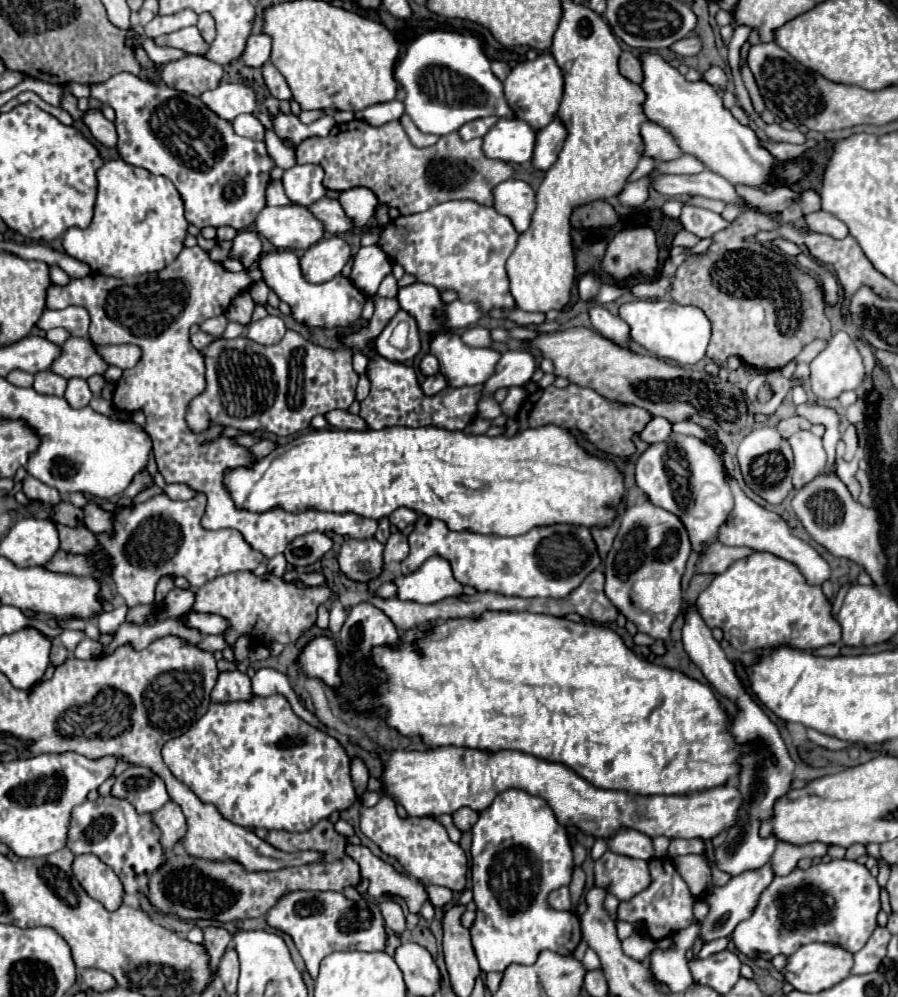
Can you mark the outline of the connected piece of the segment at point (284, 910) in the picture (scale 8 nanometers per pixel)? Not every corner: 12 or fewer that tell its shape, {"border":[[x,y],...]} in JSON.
{"border":[[295,891],[267,923],[313,979],[333,951],[385,951],[379,905]]}

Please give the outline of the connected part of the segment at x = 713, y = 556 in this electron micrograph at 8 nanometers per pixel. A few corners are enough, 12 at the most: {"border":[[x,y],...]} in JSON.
{"border":[[719,541],[697,561],[697,573],[723,573],[755,549],[727,547]]}

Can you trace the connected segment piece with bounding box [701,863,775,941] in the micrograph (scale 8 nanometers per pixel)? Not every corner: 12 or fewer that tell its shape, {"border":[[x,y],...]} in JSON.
{"border":[[773,867],[743,871],[705,899],[701,937],[731,935],[753,913]]}

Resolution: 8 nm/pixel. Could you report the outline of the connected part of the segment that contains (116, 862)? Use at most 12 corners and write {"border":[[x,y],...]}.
{"border":[[113,795],[75,807],[67,847],[95,853],[125,893],[165,863],[159,827]]}

